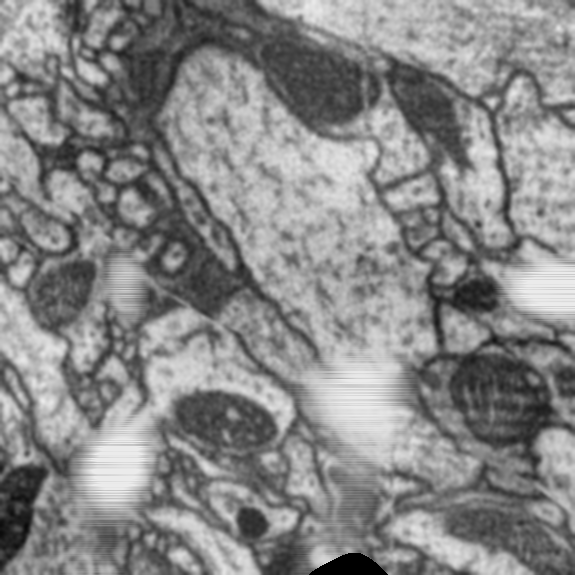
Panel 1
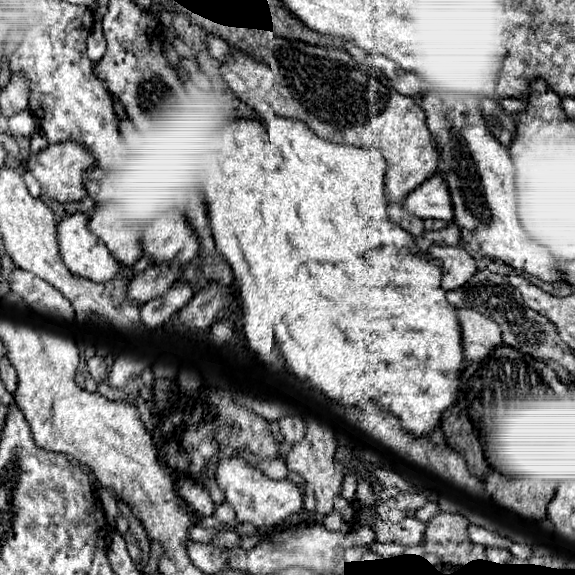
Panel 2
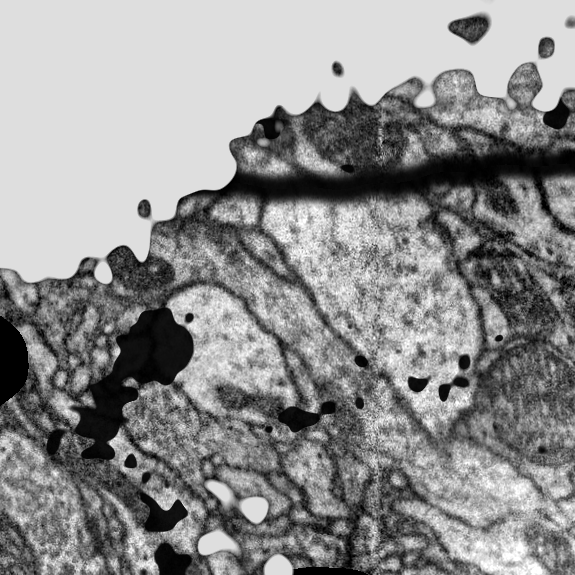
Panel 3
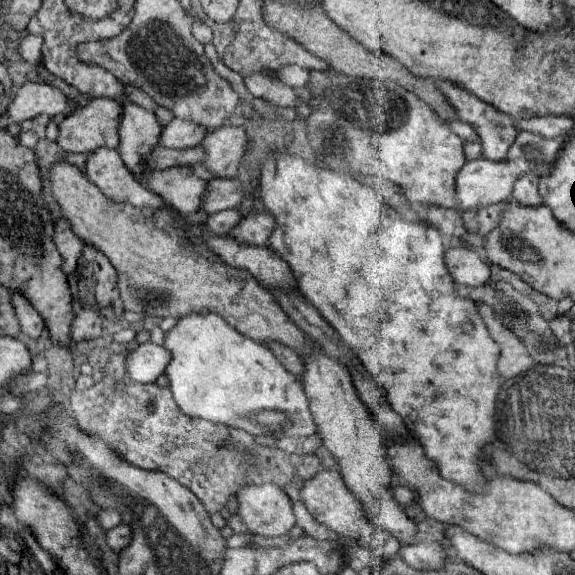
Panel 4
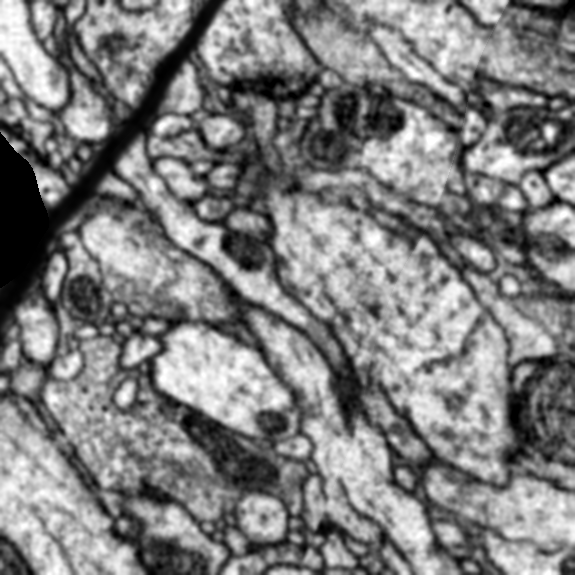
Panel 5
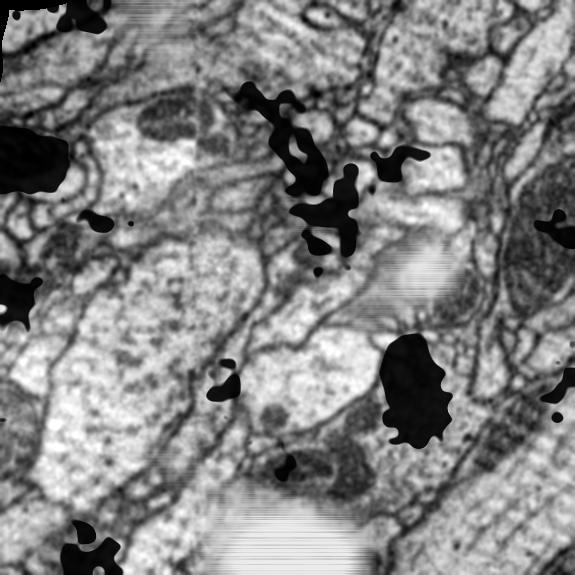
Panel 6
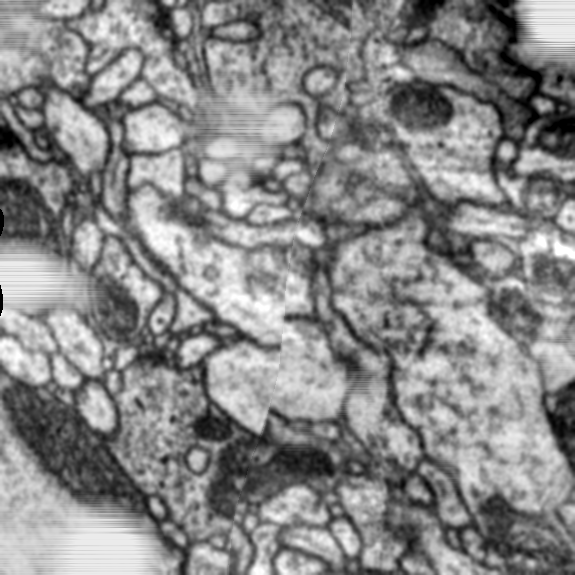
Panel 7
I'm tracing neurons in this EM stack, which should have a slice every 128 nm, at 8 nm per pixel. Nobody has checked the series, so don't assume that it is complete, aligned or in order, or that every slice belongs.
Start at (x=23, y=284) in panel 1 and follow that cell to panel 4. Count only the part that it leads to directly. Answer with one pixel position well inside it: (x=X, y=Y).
(x=71, y=247)

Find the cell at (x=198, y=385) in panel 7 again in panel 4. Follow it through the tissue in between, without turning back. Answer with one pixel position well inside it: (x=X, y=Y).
(x=144, y=426)

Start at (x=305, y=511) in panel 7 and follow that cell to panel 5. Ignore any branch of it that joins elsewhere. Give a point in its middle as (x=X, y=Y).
(x=264, y=520)

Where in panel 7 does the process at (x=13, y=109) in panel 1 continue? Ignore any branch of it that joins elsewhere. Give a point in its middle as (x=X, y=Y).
(x=154, y=130)

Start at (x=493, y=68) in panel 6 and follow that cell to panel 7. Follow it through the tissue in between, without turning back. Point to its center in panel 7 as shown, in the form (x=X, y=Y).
(x=119, y=77)

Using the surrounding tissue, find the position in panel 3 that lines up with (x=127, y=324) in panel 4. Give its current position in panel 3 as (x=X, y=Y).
(x=126, y=308)

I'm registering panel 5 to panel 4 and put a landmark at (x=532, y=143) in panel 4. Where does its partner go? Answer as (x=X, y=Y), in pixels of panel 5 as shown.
(x=524, y=121)

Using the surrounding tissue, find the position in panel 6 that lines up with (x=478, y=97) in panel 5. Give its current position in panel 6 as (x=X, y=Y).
(x=85, y=120)

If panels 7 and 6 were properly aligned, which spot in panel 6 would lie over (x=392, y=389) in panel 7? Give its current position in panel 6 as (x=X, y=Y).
(x=185, y=404)

